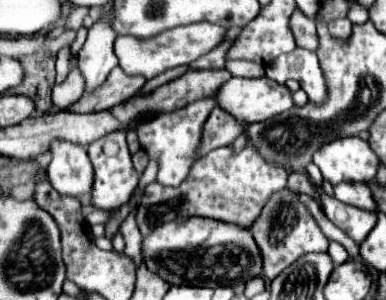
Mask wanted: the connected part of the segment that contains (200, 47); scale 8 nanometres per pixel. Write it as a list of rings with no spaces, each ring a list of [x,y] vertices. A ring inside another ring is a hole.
[[[202,21],[202,23],[192,23],[186,27],[176,27],[170,31],[164,31],[164,35],[160,35],[158,39],[148,39],[148,41],[130,39],[128,35],[120,35],[120,37],[116,37],[114,53],[120,59],[120,67],[128,75],[144,75],[146,79],[152,79],[152,77],[164,73],[166,69],[172,69],[178,65],[188,65],[188,63],[200,59],[202,55],[206,55],[214,47],[218,47],[224,39],[226,39],[224,27]]]

